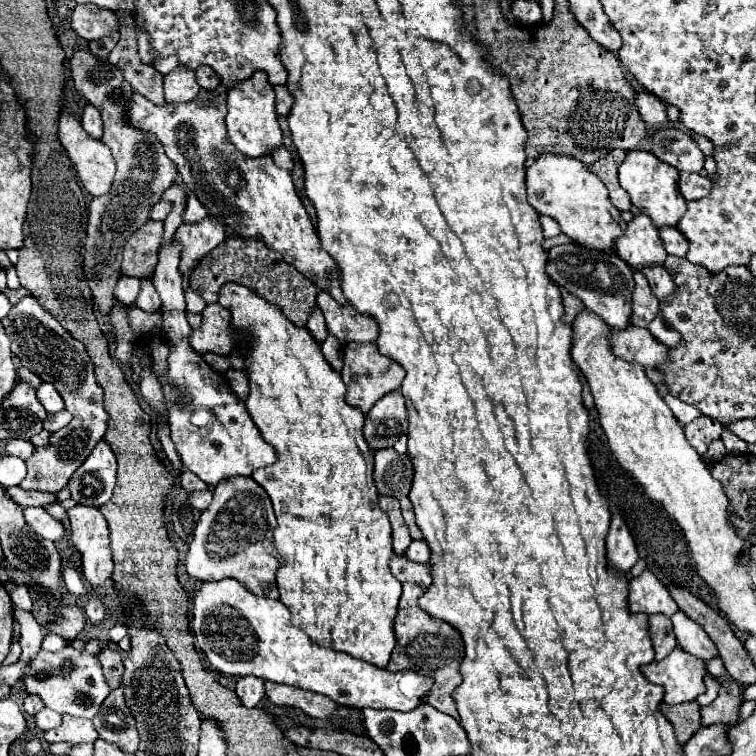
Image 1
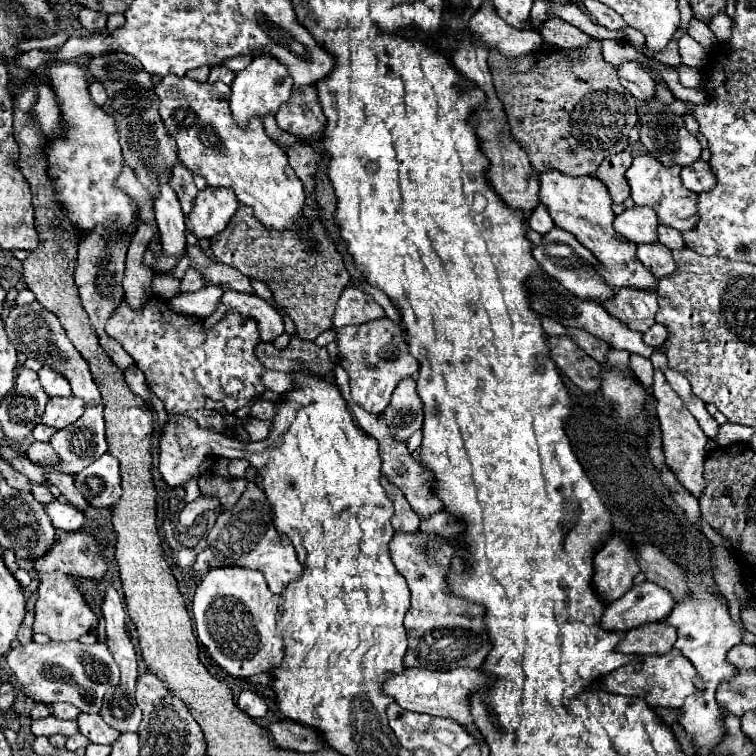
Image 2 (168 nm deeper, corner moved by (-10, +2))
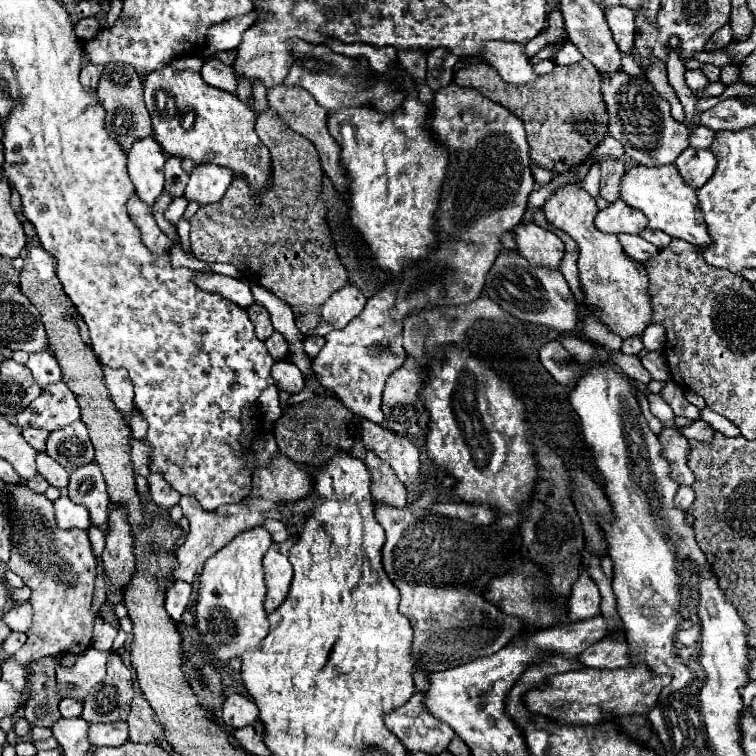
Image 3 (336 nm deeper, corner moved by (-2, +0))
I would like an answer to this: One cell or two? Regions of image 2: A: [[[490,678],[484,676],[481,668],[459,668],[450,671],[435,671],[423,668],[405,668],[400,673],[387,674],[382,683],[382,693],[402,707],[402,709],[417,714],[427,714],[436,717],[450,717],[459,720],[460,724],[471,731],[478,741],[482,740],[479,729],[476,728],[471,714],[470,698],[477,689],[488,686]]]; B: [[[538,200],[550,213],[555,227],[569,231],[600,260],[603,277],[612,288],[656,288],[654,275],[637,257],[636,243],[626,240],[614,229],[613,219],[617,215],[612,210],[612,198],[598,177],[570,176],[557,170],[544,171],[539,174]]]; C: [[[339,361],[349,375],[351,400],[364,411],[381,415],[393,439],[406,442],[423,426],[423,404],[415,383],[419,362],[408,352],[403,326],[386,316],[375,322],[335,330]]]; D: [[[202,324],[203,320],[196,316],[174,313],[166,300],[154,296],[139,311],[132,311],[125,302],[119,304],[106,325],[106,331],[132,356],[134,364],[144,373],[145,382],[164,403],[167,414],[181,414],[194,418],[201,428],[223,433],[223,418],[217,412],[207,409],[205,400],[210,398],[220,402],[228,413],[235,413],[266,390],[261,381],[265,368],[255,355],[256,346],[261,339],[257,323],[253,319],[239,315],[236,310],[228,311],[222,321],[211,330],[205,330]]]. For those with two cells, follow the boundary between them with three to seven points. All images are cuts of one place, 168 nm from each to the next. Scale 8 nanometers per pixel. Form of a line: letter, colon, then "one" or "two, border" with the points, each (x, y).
A: one
B: one
C: two, border (415, 377), (407, 376), (395, 387), (381, 415)
D: one

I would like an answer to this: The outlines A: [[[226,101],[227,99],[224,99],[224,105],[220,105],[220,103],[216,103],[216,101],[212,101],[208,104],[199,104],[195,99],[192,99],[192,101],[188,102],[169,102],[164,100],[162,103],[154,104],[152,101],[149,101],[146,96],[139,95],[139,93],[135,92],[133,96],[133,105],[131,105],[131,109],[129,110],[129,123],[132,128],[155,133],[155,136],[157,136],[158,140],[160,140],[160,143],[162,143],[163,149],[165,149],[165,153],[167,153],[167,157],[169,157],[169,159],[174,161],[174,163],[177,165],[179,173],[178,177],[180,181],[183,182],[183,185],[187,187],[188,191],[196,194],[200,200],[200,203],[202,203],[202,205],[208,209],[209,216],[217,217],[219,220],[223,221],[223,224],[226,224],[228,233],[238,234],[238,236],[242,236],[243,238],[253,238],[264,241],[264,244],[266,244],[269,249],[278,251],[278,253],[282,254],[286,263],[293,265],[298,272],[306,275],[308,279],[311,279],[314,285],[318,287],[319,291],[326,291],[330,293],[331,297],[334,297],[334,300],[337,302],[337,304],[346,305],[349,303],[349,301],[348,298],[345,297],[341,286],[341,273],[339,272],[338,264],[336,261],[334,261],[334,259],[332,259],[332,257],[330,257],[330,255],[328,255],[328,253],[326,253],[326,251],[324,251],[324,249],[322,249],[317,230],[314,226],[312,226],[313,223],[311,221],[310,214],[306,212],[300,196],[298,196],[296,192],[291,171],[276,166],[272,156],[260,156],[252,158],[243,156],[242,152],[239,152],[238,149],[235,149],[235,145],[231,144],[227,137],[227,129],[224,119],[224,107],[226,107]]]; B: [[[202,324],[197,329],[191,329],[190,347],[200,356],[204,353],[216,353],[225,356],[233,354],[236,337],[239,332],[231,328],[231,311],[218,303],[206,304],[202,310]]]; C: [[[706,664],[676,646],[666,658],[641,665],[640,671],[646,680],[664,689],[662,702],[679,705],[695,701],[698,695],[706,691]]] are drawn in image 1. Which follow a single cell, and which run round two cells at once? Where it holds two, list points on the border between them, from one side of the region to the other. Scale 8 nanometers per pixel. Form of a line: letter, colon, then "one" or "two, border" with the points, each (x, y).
A: one
B: one
C: one

